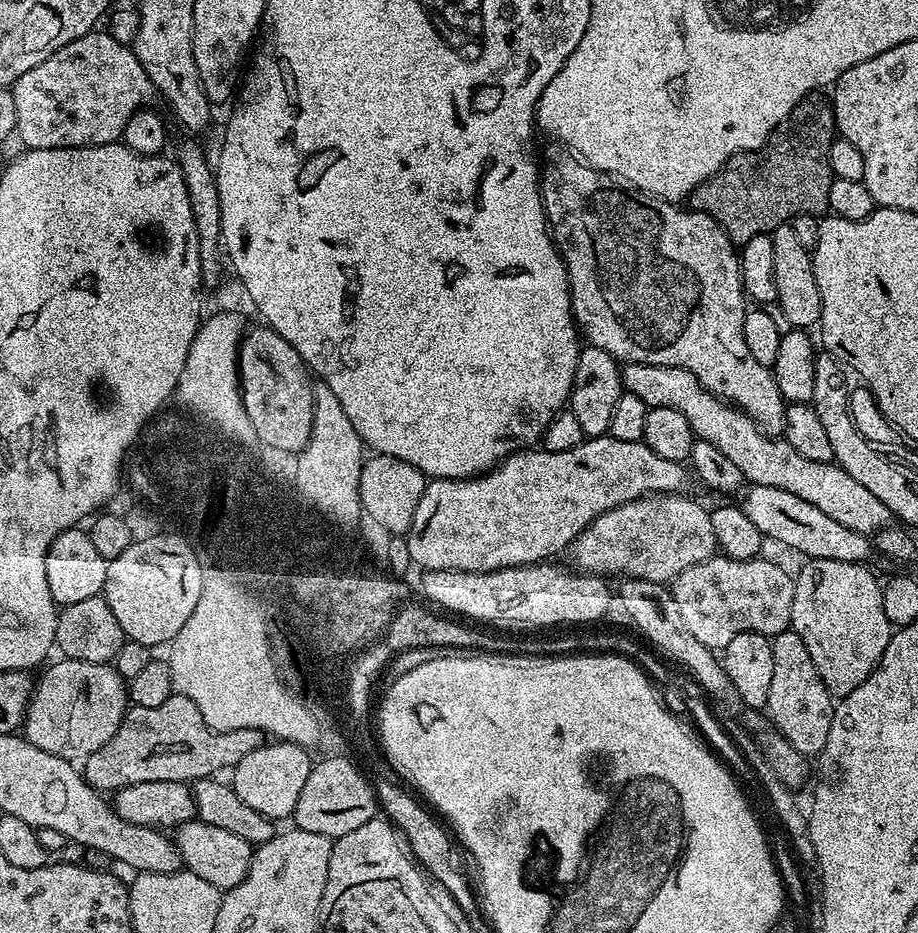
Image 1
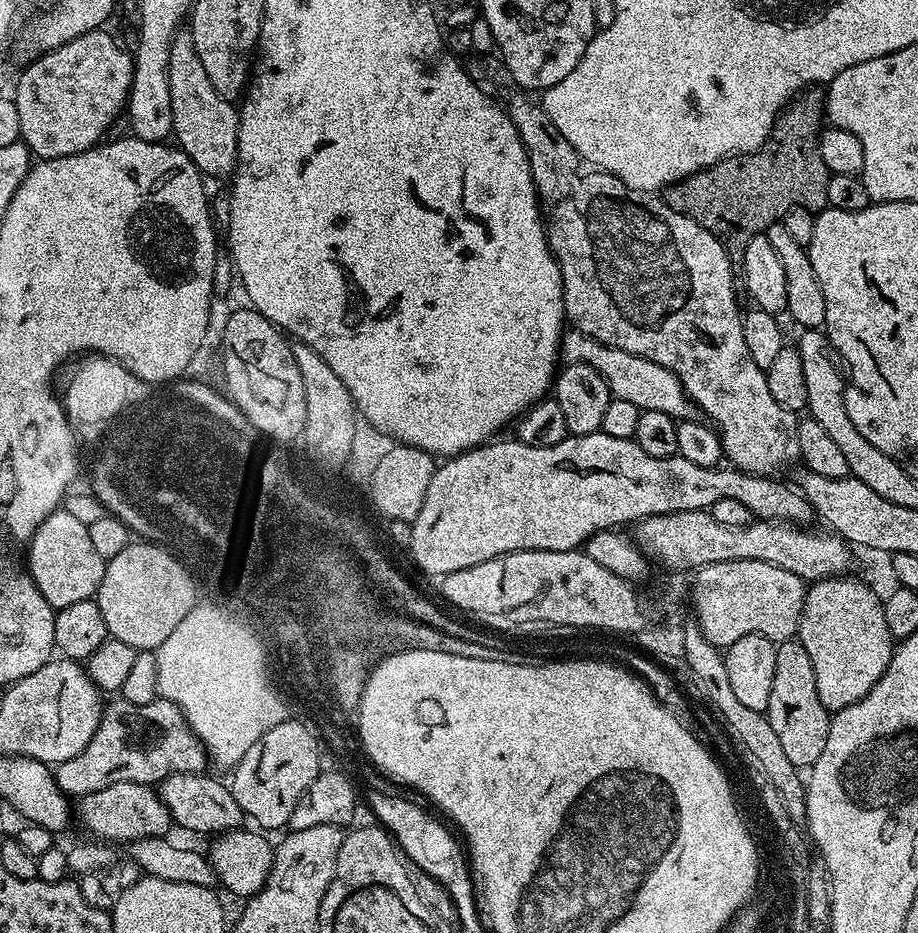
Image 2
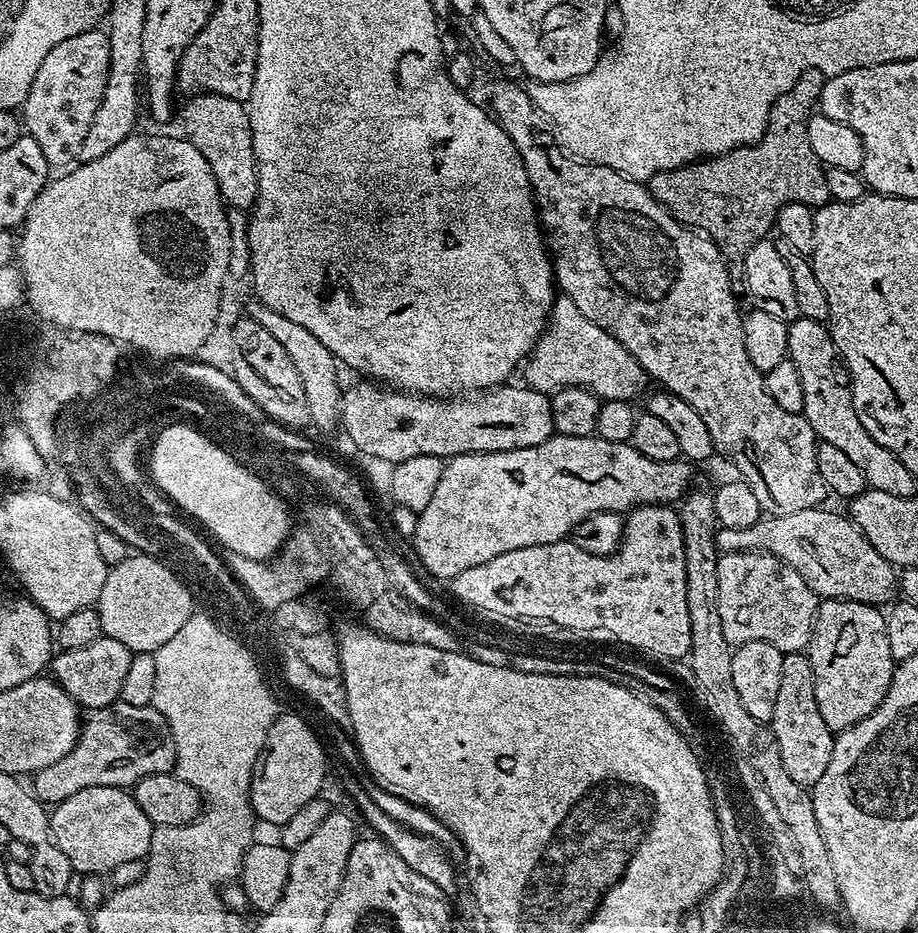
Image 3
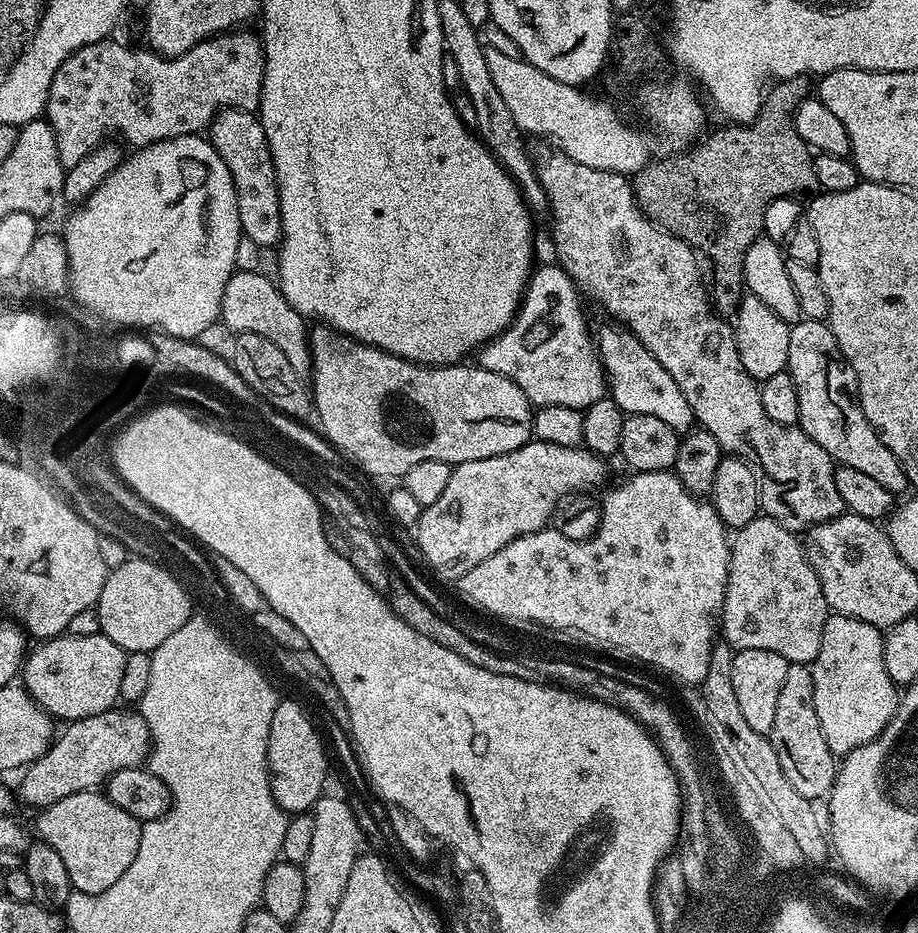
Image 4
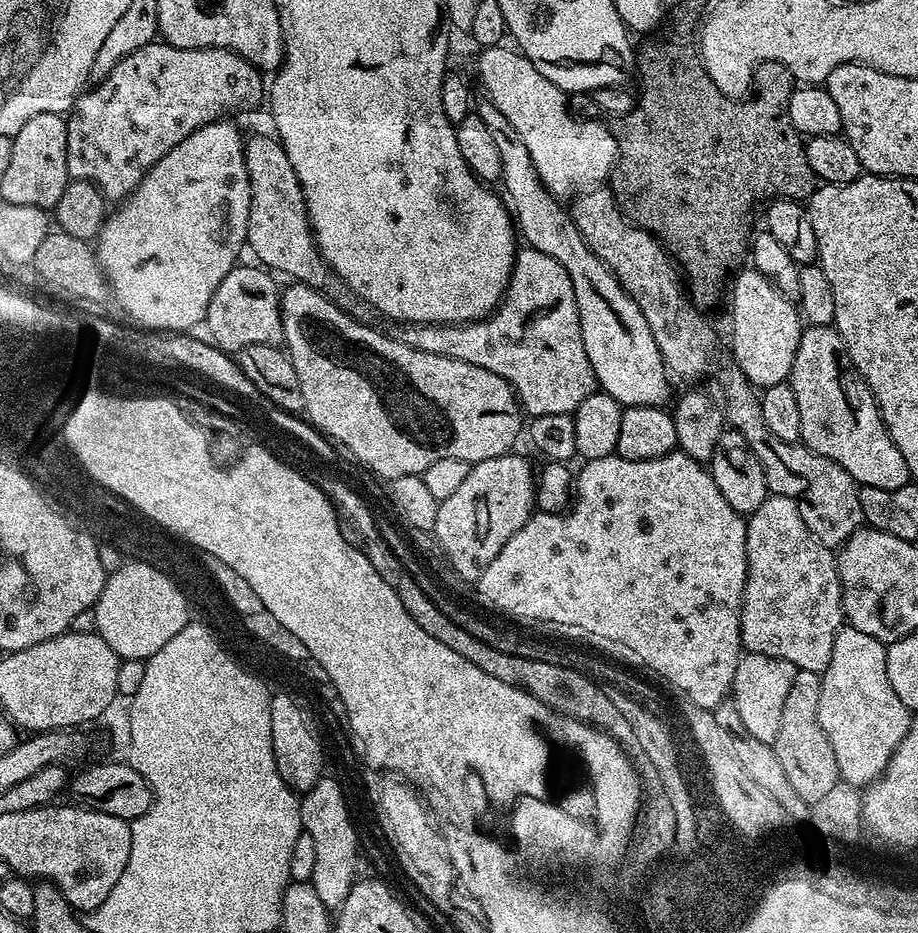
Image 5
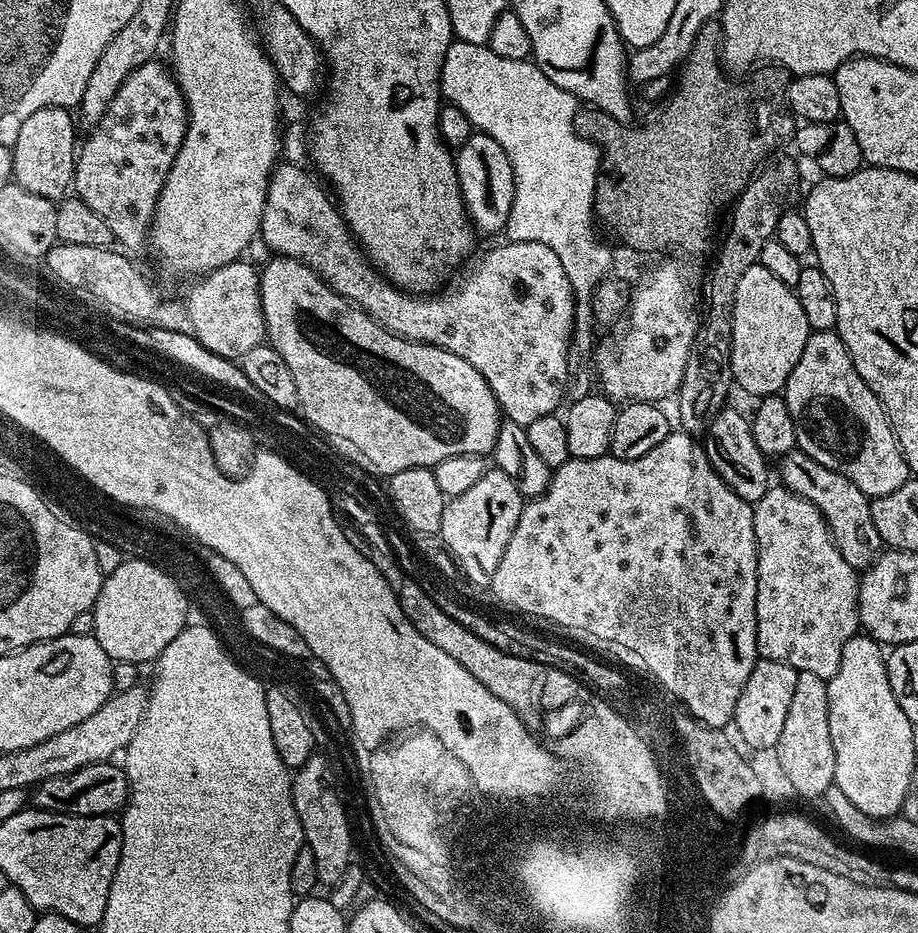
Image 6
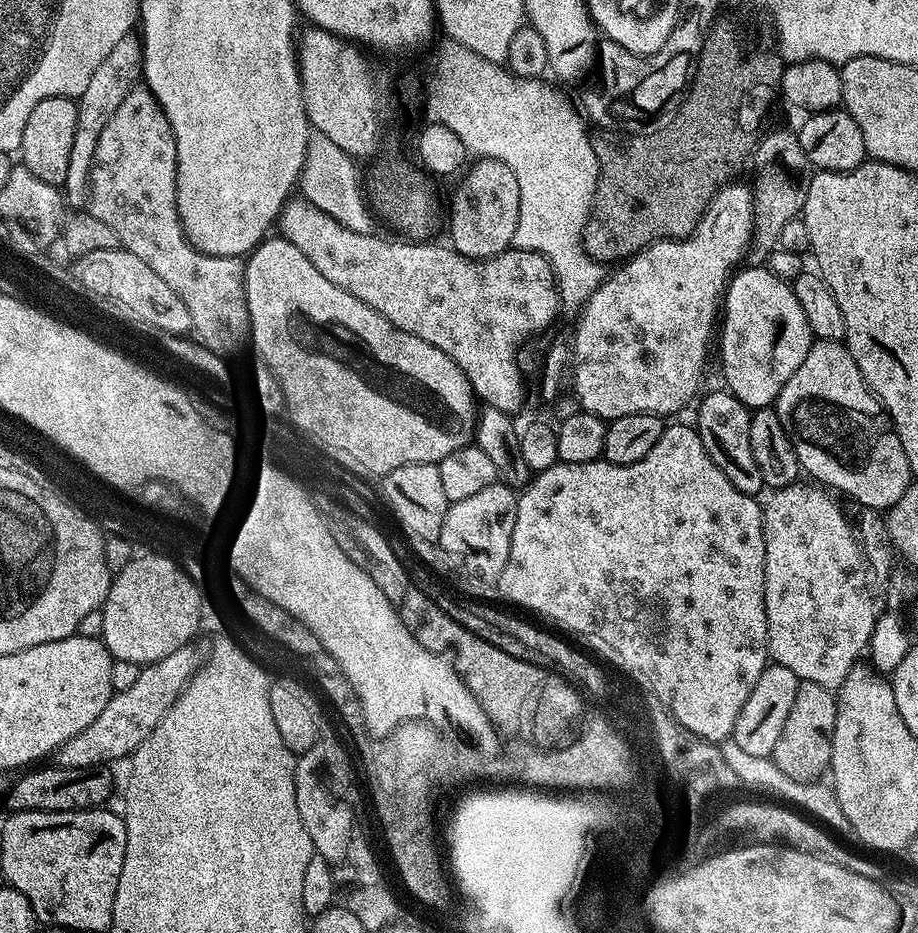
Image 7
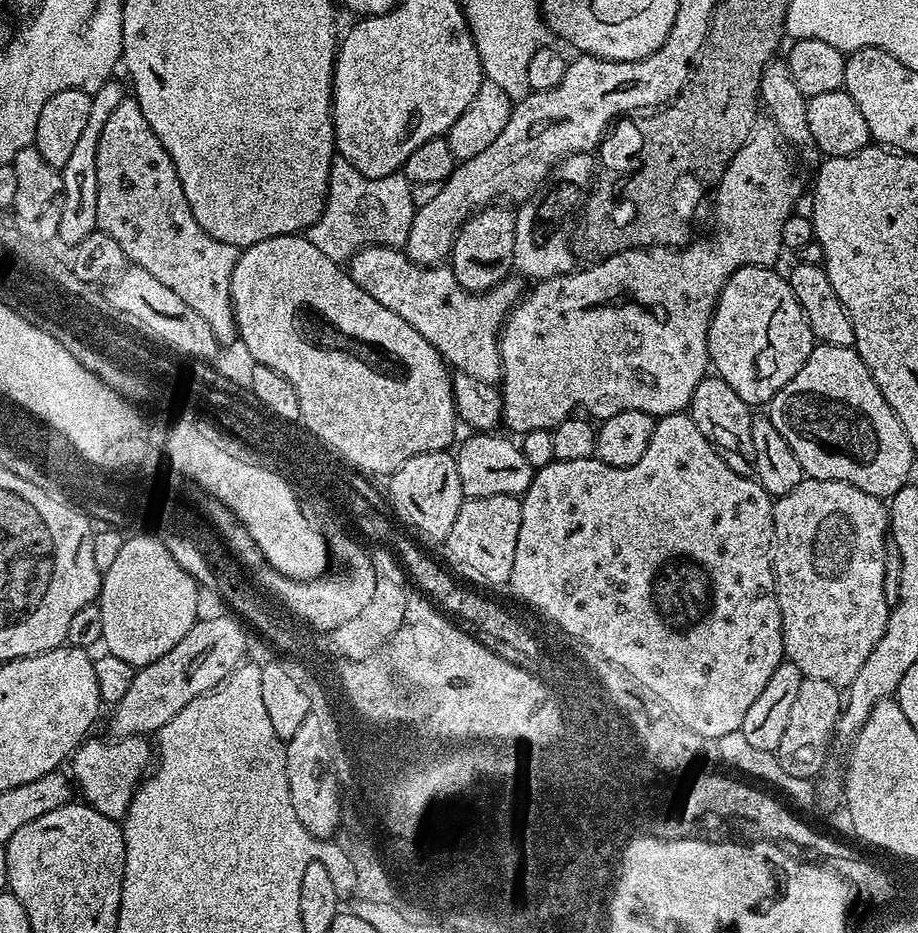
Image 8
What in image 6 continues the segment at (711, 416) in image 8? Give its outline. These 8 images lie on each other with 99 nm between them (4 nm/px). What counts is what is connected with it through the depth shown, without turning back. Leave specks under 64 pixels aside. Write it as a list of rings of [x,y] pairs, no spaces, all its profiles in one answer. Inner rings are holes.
[[[726,406],[716,415],[714,422],[710,422],[707,432],[702,437],[702,443],[704,453],[710,458],[722,482],[726,482],[726,486],[730,486],[730,490],[734,490],[738,498],[755,506],[762,498],[762,494],[766,494],[770,480],[769,461],[762,454],[762,450],[758,450],[758,442],[754,442],[751,419],[747,415],[743,416],[738,409]]]

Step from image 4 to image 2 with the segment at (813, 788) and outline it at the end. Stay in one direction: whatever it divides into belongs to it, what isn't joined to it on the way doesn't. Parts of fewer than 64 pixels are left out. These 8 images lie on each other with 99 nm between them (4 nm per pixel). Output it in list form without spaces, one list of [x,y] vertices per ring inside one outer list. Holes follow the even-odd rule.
[[[799,639],[782,640],[776,644],[774,658],[774,683],[770,689],[770,706],[766,713],[770,726],[778,734],[780,743],[790,762],[801,770],[811,769],[814,762],[818,762],[818,754],[822,754],[826,747],[826,734],[830,730],[830,713],[826,706],[822,706],[822,698],[818,698],[818,682],[814,682],[814,665],[810,662],[810,654],[800,644]]]

